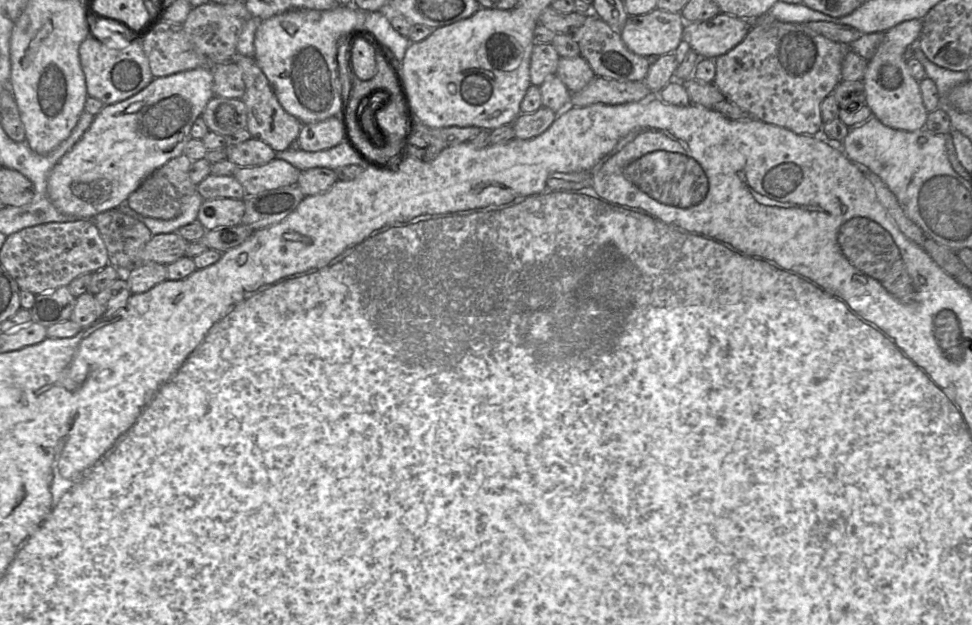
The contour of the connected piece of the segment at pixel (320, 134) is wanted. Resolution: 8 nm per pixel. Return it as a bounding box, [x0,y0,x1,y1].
[297,114,343,152]

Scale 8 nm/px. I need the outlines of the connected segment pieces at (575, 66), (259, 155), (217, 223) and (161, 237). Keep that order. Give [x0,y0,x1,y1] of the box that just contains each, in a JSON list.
[[556,55,597,93],[227,137,276,167],[197,198,245,230],[138,232,191,264]]

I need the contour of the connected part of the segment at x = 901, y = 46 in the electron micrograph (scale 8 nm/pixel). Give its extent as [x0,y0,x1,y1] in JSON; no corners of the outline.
[862,20,927,131]

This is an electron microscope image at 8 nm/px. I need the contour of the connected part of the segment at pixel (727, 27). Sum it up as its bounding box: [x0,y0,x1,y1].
[683,13,752,59]

